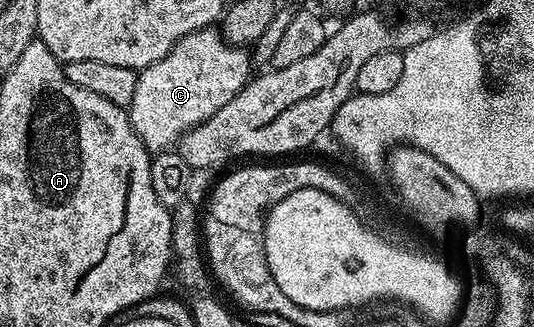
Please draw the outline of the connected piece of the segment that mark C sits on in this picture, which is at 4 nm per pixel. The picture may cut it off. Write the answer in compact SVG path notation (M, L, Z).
M208 28L194 30L189 36L182 38L177 45L157 64L149 64L144 70L138 71L137 89L133 92L133 100L129 107L131 123L148 151L163 152L174 147L183 135L193 127L199 126L213 112L225 108L237 92L241 92L253 74L252 55L242 46L233 46L218 29Z

